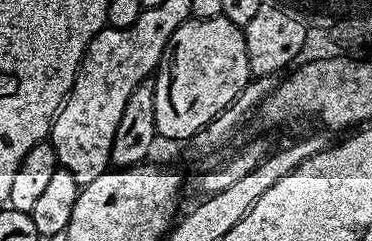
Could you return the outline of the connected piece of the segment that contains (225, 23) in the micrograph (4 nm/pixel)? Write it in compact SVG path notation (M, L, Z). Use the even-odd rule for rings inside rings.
M221 16L212 19L191 17L172 32L153 75L152 92L200 92L200 128L204 128L236 100L251 77L243 27Z

